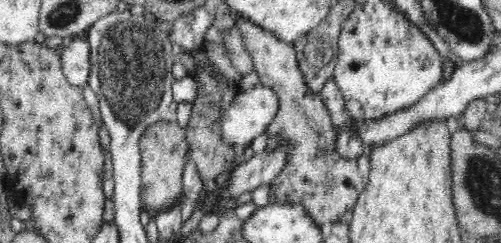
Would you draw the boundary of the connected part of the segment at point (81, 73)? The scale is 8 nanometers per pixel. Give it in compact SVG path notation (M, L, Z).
M78 36L65 40L61 61L62 72L70 84L76 88L88 85L91 71L91 49L86 38Z

